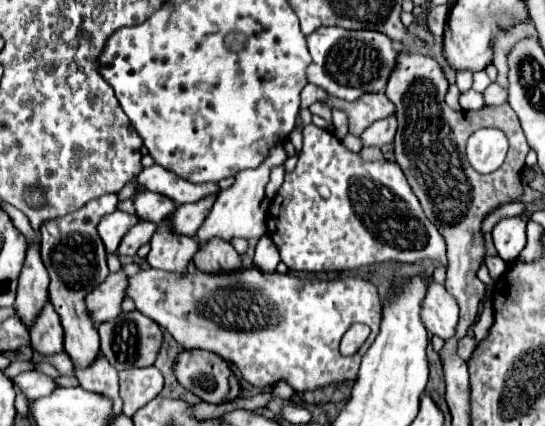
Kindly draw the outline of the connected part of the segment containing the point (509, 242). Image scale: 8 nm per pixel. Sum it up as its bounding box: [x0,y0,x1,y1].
[491,217,527,263]

